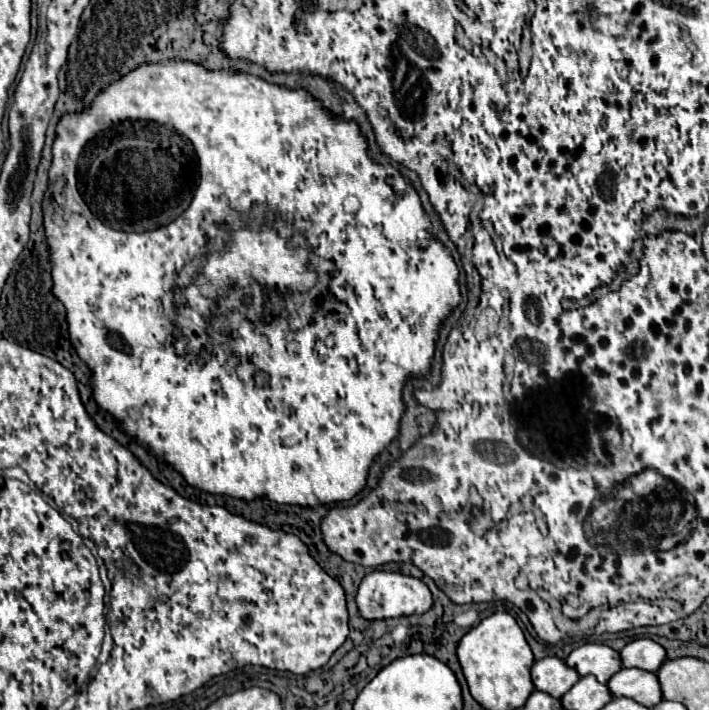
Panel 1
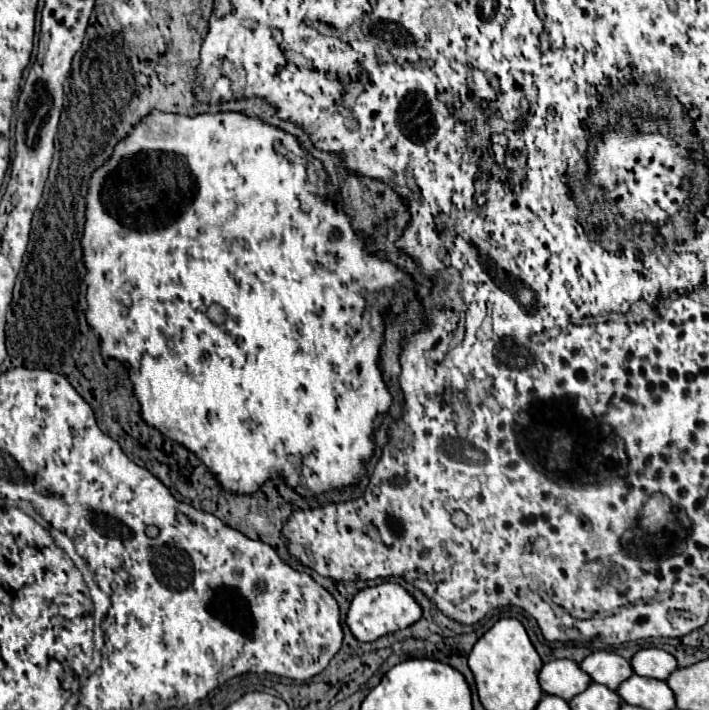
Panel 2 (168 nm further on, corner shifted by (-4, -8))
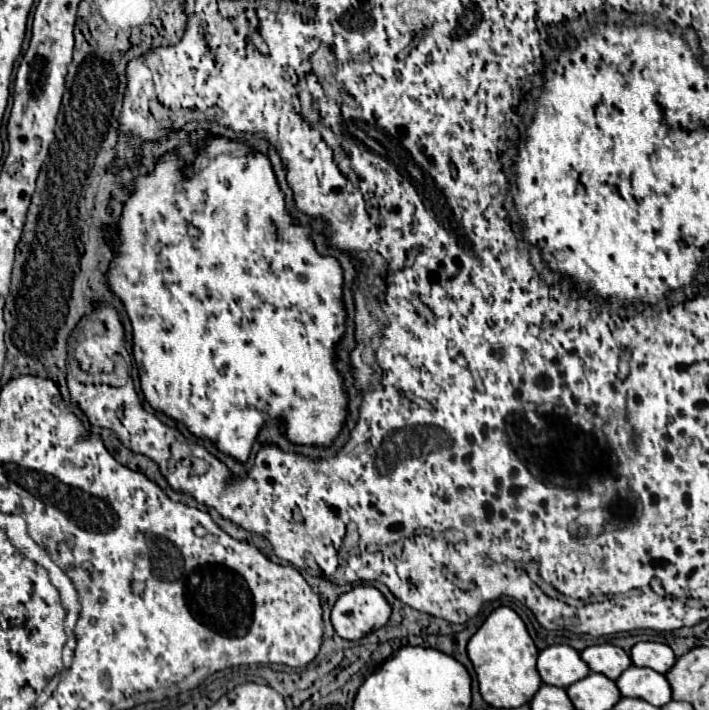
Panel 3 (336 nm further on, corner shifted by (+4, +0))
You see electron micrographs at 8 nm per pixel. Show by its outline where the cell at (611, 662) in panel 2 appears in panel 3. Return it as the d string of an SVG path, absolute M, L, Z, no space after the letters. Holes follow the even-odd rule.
M610 643L586 647L580 655L592 671L602 673L608 679L618 679L632 665L630 655L622 647L616 647Z

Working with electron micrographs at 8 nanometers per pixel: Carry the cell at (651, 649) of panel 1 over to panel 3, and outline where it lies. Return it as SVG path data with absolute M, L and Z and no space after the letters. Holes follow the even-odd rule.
M654 641L636 643L630 651L630 657L636 667L650 667L658 673L668 673L676 663L674 651L668 645L654 643Z

